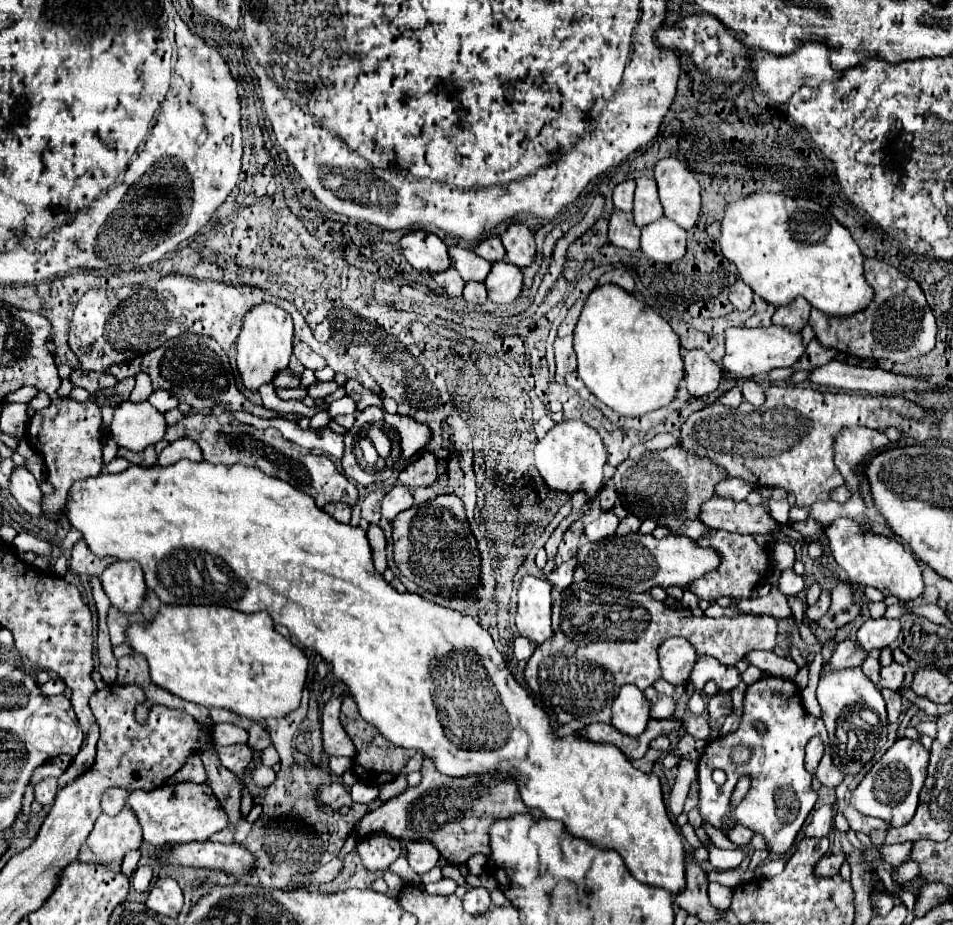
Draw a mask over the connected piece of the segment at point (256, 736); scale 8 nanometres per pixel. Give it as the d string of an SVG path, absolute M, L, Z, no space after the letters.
M262 725L262 729L246 729L248 733L250 733L250 739L248 739L248 747L250 749L254 749L254 751L262 751L262 749L266 749L272 741L270 741L270 735L264 731L264 725Z

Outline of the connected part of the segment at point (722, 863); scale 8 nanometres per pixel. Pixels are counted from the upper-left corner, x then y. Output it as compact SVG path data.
M698 827L696 829L696 835L700 837L700 841L702 841L702 845L708 849L708 861L716 867L716 869L722 869L722 871L726 871L726 869L736 869L736 867L740 867L740 863L746 859L746 851L744 849L736 849L736 851L726 851L726 849L718 849L712 841L710 841L710 837L708 837L708 833L702 829L702 827Z

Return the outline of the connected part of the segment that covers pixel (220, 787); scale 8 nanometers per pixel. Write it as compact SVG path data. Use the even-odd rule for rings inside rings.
M208 749L208 751L202 751L200 753L200 759L204 763L204 769L208 773L208 779L210 779L210 787L214 791L214 795L218 797L222 809L226 811L228 815L228 821L230 825L236 827L234 831L234 843L242 843L250 831L250 823L242 817L240 813L240 799L242 799L242 783L240 779L224 769L220 765L220 759L216 755L216 749Z

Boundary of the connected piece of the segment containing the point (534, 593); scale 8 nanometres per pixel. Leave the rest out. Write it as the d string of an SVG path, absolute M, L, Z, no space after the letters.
M526 575L518 587L516 627L522 637L544 643L552 637L552 585L546 579Z

